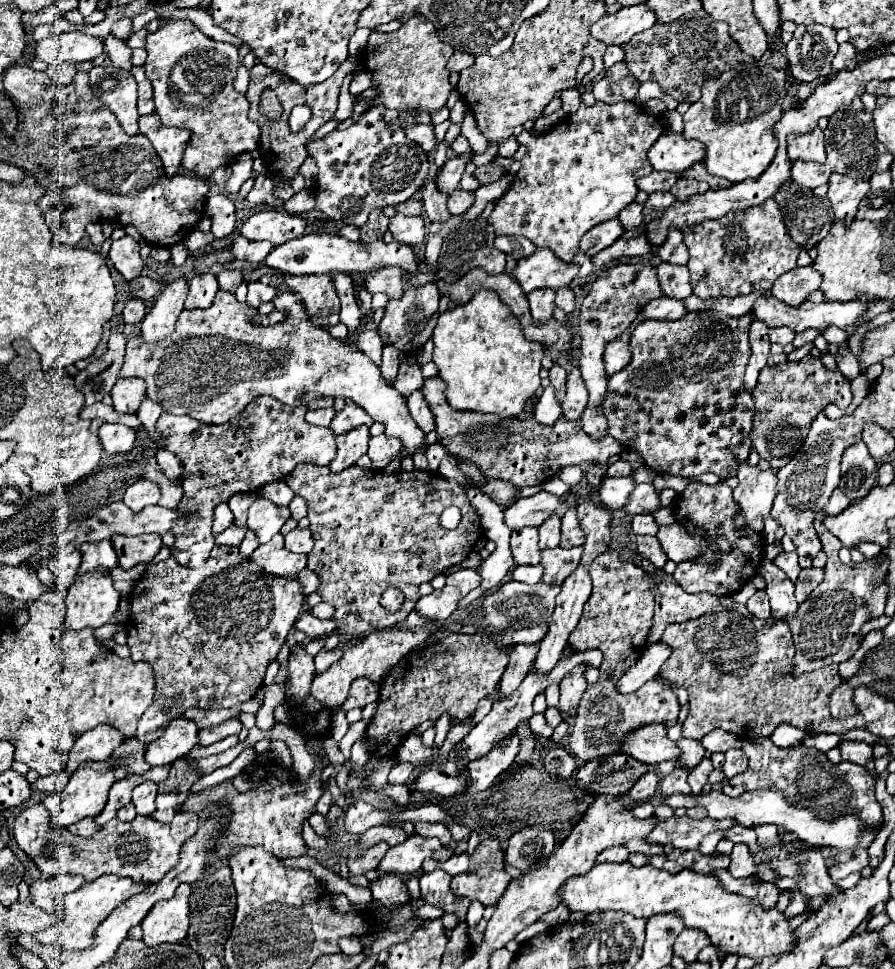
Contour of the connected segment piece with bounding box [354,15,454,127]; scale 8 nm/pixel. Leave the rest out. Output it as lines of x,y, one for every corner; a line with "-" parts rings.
414,15
408,19
396,33
370,33
366,51
364,51
364,65
372,73
376,85
382,95
374,101
360,101
354,105
354,121
360,113
364,113
368,107
380,103
388,109
400,109
400,123
402,127
416,123
414,115
418,111
436,111
446,105
450,91
454,89
448,81
450,71
446,69
446,63
450,55
454,53
454,47
442,43
436,35
436,29
424,15

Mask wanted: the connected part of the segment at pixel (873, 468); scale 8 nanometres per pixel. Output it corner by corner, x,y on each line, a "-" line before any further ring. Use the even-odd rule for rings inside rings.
858,441
850,445
842,455
840,489
850,501
858,501
870,493
878,477
878,465
868,453
868,447

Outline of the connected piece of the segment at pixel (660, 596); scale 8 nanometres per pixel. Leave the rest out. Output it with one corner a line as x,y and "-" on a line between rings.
659,583
652,591
654,597
654,619
648,633
648,645
654,645
662,639
664,629
670,623
684,623
698,619
712,611
716,605
730,605
732,597
716,595
690,595
677,583

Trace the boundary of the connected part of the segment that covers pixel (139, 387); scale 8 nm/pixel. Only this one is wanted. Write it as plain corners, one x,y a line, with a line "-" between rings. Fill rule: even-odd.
118,379
112,399
118,413
138,413
140,403
146,399
146,383
142,379

